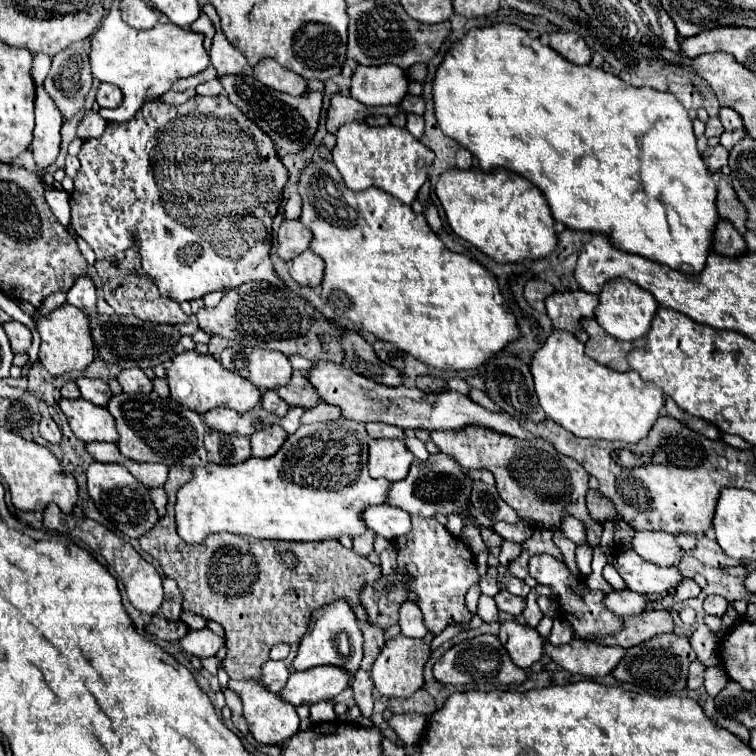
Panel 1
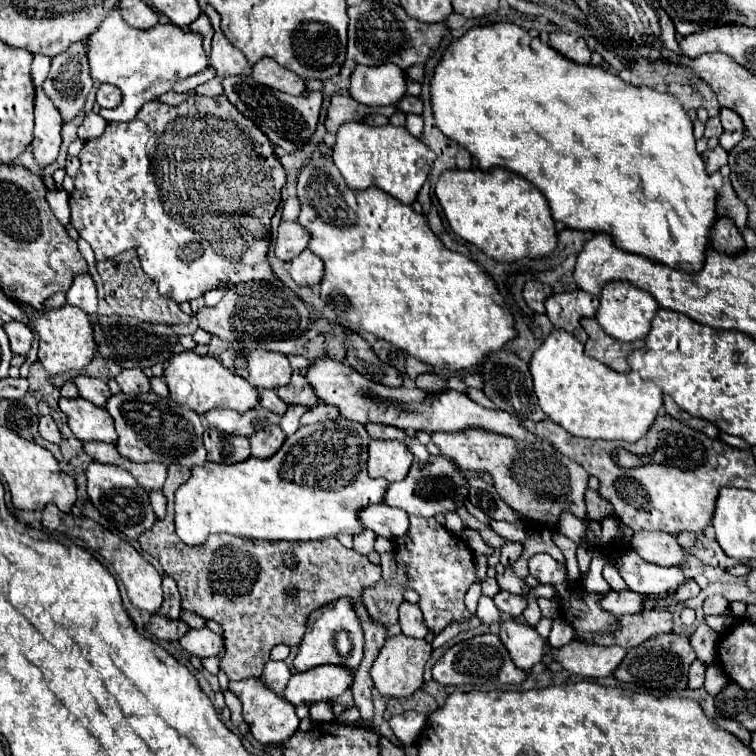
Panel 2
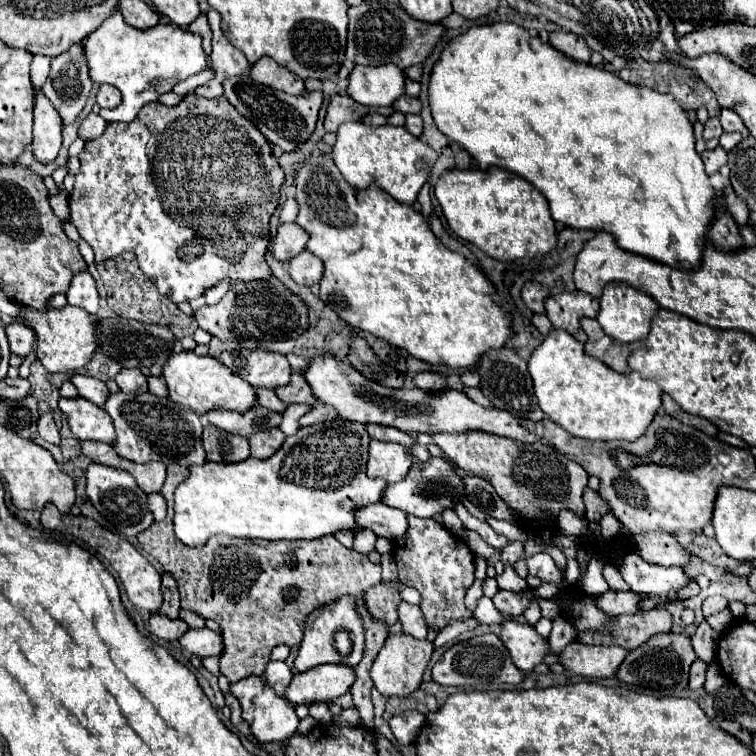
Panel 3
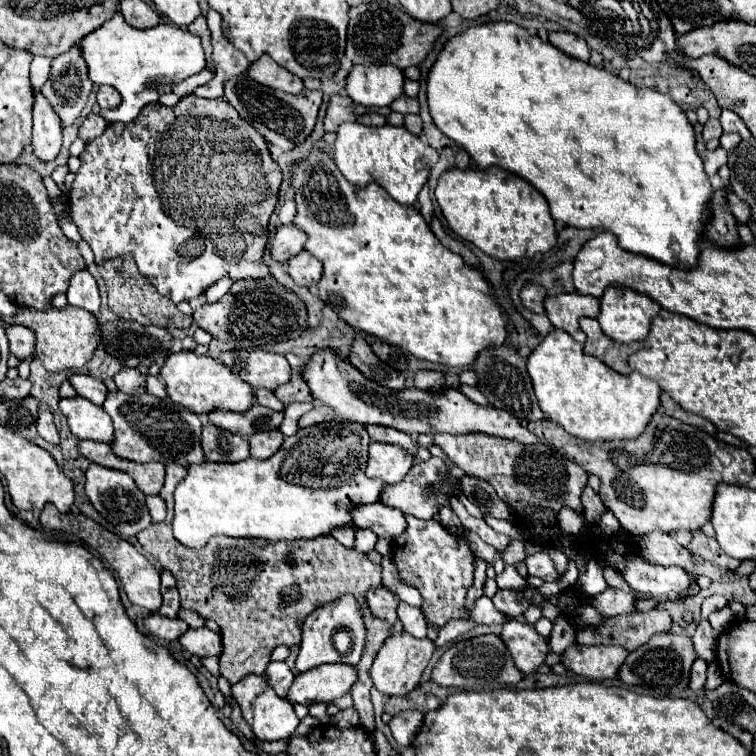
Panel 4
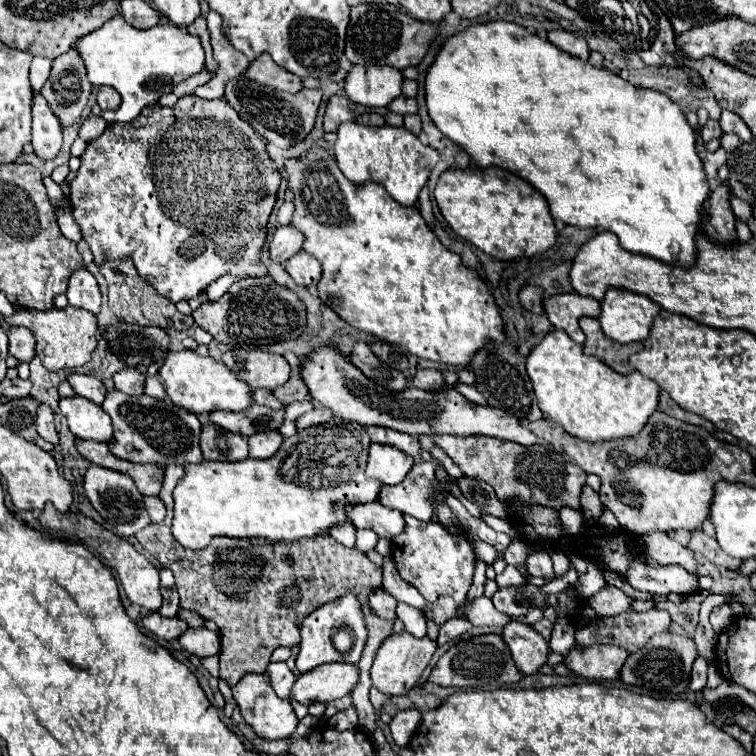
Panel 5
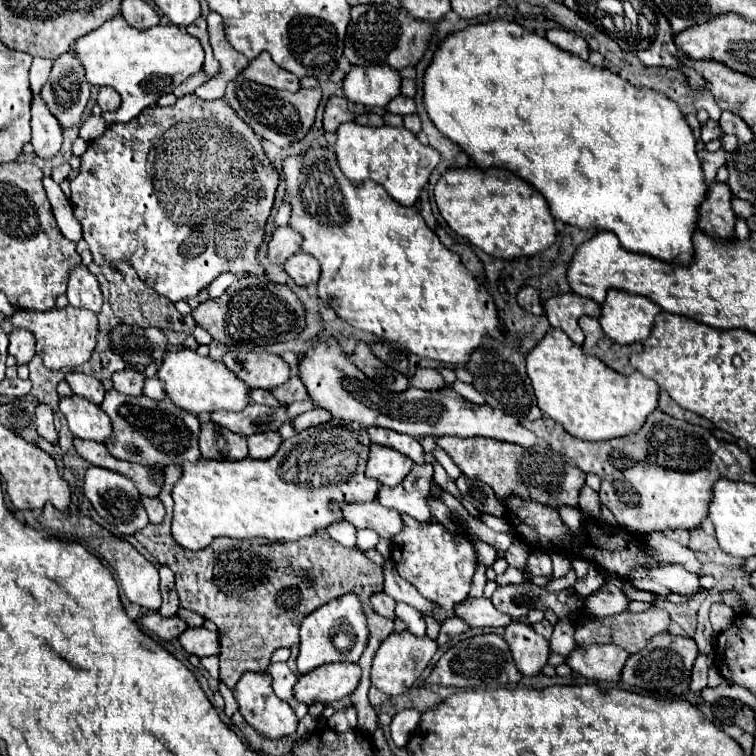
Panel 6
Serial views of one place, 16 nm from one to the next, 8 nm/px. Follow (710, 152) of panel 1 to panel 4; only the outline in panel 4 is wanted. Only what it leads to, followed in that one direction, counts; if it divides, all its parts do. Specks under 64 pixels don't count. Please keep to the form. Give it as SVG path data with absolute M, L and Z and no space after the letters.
M718 146L714 152L704 150L704 152L700 152L700 158L702 158L702 162L704 162L706 174L712 178L712 176L720 170L720 166L726 164L726 150L724 150L722 146Z

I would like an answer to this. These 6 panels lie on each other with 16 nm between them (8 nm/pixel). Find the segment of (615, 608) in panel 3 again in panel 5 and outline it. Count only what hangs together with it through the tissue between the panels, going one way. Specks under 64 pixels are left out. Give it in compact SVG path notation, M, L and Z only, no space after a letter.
M606 586L596 596L588 598L588 606L592 606L600 616L616 616L622 612L632 612L632 598L614 586Z

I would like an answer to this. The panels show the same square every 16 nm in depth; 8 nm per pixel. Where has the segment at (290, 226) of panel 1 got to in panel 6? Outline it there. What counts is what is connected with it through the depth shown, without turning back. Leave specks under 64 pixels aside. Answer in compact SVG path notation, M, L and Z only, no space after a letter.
M288 226L276 228L276 232L274 232L274 236L272 236L270 244L268 244L270 262L284 264L290 256L300 252L300 244L302 244L300 232L296 232L294 228L288 228Z

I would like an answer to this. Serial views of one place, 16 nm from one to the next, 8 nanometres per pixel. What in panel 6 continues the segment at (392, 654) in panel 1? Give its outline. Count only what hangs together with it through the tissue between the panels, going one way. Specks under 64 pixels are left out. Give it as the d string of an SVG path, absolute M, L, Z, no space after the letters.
M408 630L404 632L392 632L378 648L374 662L372 662L372 684L388 694L388 696L396 696L396 694L404 694L406 690L410 690L414 686L414 682L420 678L420 674L424 672L424 668L428 666L430 658L436 652L436 642L430 640L428 636L414 636Z

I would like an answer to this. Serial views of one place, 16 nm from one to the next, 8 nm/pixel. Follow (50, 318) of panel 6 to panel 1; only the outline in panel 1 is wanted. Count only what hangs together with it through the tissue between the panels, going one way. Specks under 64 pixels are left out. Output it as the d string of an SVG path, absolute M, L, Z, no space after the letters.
M62 304L50 316L40 318L36 322L36 330L42 336L40 362L52 376L62 376L68 372L82 372L96 358L94 344L92 344L92 338L88 332L88 316L84 312L80 312L80 308L76 308L76 306Z

